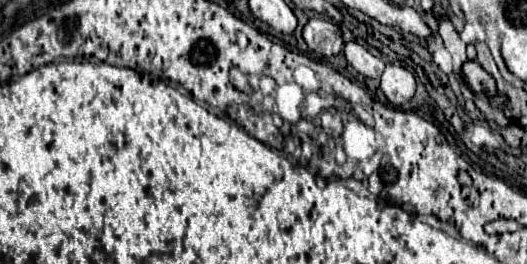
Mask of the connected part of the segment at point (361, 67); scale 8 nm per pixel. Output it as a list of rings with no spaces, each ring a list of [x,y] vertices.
[[[348,42],[344,46],[344,54],[348,64],[366,78],[380,78],[380,74],[384,72],[384,62],[376,58],[372,52],[368,52],[364,46],[360,46],[358,42]]]

